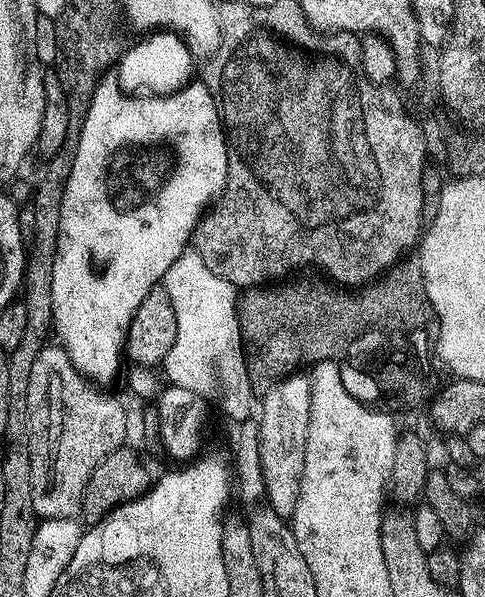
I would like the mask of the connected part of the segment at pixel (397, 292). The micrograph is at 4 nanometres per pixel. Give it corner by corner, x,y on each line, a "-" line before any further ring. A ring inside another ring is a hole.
411,258
399,259
397,264
386,269
378,279
371,280
368,284
355,287
353,290
346,286
339,286
326,278
317,280
314,276
302,276
299,280
286,278
278,283
271,282
265,286
245,289
245,291
237,297
236,307
238,310
238,334
241,347
244,349
244,355
246,357
246,373
250,379
251,389
258,390
259,388
259,390
265,390
271,388
272,385
278,383
279,380
284,380
288,376
295,375
299,370
309,369
311,366
324,362
325,360
336,360
343,365
351,364
352,367
360,368
362,371
367,372
384,391
392,396
398,398
406,397
407,402
410,404
422,404
426,399
427,403
427,401
435,395
436,389
439,387
437,378
430,376
430,356
432,360
432,328
430,332
430,323
435,323
436,313
434,303
428,298
428,290
424,282
424,274
422,273
422,261
418,258
414,258
414,260
410,259

